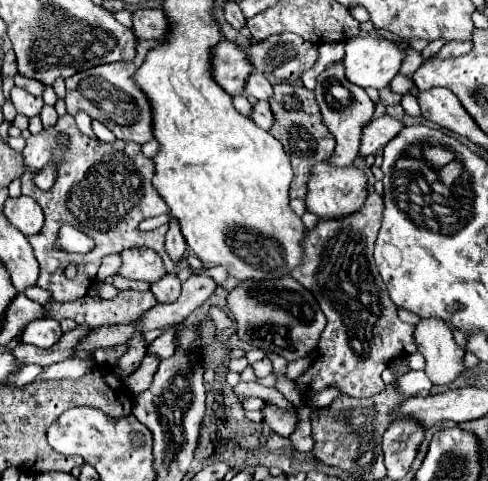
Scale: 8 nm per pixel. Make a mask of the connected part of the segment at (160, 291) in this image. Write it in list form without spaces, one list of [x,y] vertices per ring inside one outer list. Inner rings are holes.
[[[164,274],[158,282],[154,282],[150,286],[150,292],[156,296],[156,300],[160,304],[170,304],[170,302],[176,302],[178,296],[180,296],[180,288],[182,288],[182,282],[178,278],[178,274]]]

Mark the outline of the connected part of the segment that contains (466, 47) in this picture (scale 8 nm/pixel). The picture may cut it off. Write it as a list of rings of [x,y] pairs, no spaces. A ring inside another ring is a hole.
[[[450,40],[444,44],[444,48],[438,52],[438,58],[452,58],[470,52],[472,42],[470,40]]]

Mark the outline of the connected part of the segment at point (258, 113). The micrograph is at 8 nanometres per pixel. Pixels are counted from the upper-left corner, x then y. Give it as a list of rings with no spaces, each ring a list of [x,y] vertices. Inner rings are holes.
[[[258,102],[256,106],[254,106],[254,110],[252,110],[252,122],[256,122],[262,130],[270,130],[272,128],[272,124],[274,124],[274,114],[272,114],[272,110],[270,110],[270,104],[264,104],[264,102]]]

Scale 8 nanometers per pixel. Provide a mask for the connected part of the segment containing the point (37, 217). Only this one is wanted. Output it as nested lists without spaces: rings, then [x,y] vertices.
[[[8,196],[2,212],[10,220],[10,224],[16,226],[24,236],[32,236],[40,232],[44,224],[42,208],[28,196],[18,196],[18,198]]]

